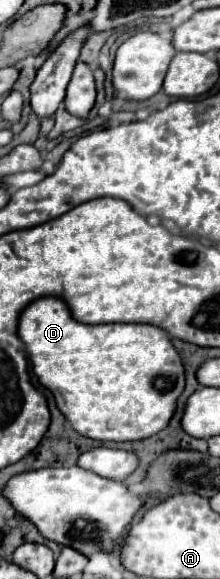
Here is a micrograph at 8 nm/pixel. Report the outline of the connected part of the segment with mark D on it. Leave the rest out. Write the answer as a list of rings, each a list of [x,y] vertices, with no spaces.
[[[43,296],[25,306],[17,332],[37,380],[55,396],[57,408],[81,436],[101,442],[143,440],[169,424],[177,398],[185,388],[185,376],[181,358],[161,328],[149,324],[81,324],[71,316],[65,300]]]

